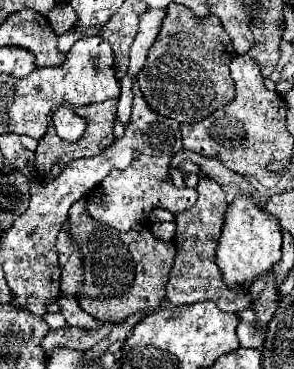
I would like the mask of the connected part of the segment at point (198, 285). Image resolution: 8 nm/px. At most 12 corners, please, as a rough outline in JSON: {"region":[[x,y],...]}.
{"region":[[199,179],[197,204],[175,214],[175,306],[211,300],[253,308],[247,286],[227,286],[215,264],[227,200]]}

